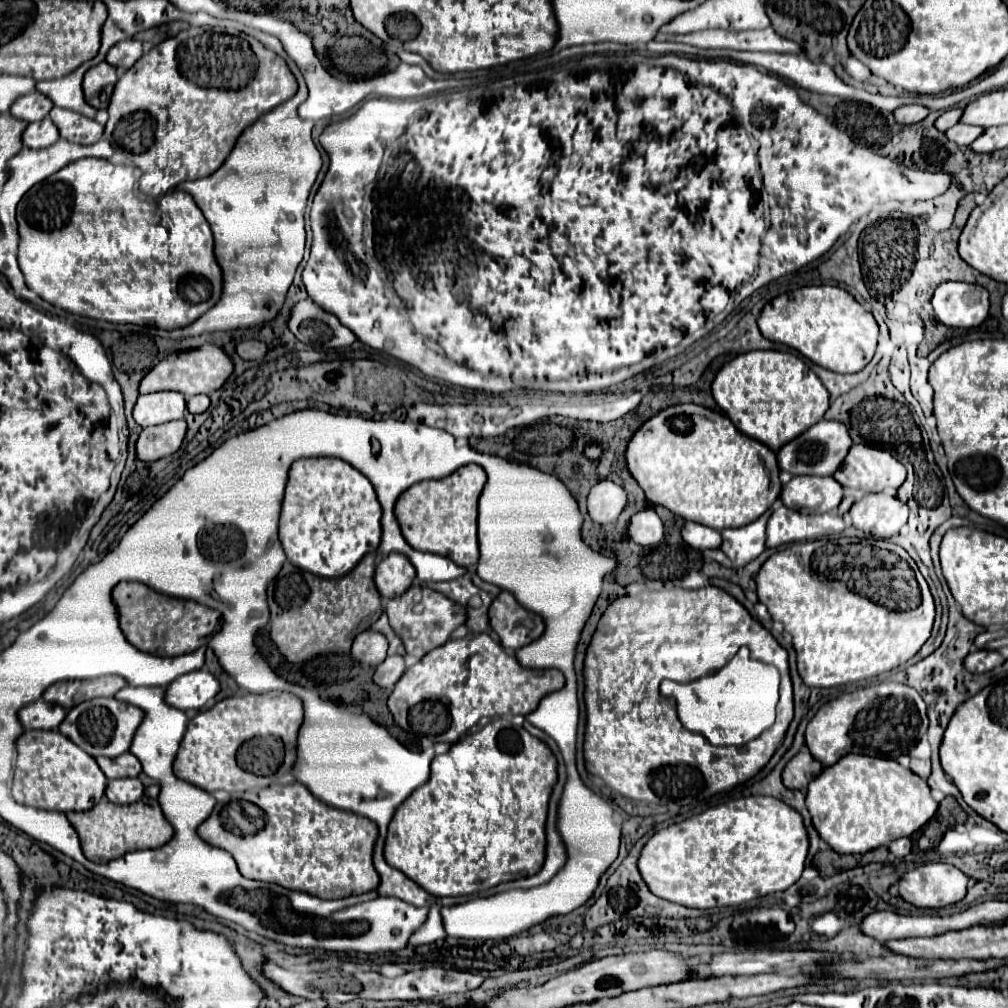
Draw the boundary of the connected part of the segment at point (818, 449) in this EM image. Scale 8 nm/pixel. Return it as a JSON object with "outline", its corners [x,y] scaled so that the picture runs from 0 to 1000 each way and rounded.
{"outline":[[[814,416],[811,422],[807,422],[807,426],[795,430],[791,438],[783,438],[783,441],[777,441],[771,447],[773,465],[783,467],[785,471],[826,471],[834,461],[834,457],[838,455],[838,451],[842,449],[842,443],[844,434],[838,422],[834,422],[834,418]]]}

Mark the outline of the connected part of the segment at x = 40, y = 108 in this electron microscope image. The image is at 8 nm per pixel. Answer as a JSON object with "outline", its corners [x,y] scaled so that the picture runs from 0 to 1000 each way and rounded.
{"outline":[[[33,90],[33,92],[25,94],[25,96],[19,96],[11,104],[11,114],[21,118],[21,120],[33,122],[33,120],[41,120],[43,116],[47,116],[51,106],[53,106],[53,102],[49,100],[49,96],[45,96],[39,90]]]}

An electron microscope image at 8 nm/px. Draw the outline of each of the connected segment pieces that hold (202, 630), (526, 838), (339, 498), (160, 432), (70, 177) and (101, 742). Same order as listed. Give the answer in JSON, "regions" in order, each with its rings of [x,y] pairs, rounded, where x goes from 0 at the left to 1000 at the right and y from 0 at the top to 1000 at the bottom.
{"regions":[[[[120,576],[112,584],[112,596],[118,604],[120,624],[130,640],[158,652],[174,652],[182,646],[193,646],[205,638],[213,626],[219,608],[189,594],[168,592],[136,576]]],[[[497,711],[481,719],[477,725],[467,727],[447,739],[447,743],[439,749],[434,749],[428,757],[428,771],[422,779],[412,783],[406,793],[398,797],[398,801],[392,805],[392,811],[386,818],[386,828],[382,834],[382,854],[400,864],[406,872],[410,872],[414,878],[418,878],[424,886],[432,890],[455,890],[455,888],[471,888],[477,884],[483,884],[495,876],[501,874],[511,874],[515,870],[525,870],[531,868],[539,854],[541,854],[541,814],[543,814],[543,797],[549,785],[549,779],[553,777],[553,753],[549,745],[543,741],[543,737],[535,735],[527,727],[523,727],[519,721],[511,721],[505,713]]],[[[334,453],[293,457],[279,503],[277,533],[285,555],[297,564],[316,572],[342,572],[378,539],[378,501],[368,477]]],[[[166,418],[154,424],[144,424],[136,438],[136,453],[140,457],[156,457],[160,453],[172,451],[186,430],[186,418]]],[[[78,158],[74,162],[68,162],[61,170],[53,172],[53,176],[47,176],[45,180],[33,184],[23,197],[17,203],[17,221],[20,235],[17,258],[27,283],[45,299],[49,299],[55,305],[61,305],[64,309],[84,313],[90,316],[102,316],[108,320],[134,320],[134,322],[152,322],[158,326],[178,326],[186,324],[191,318],[195,318],[199,313],[203,313],[219,295],[221,289],[221,269],[213,257],[211,251],[211,233],[209,225],[203,219],[199,207],[195,207],[191,195],[184,189],[168,189],[164,195],[156,199],[144,199],[138,197],[132,191],[132,166],[130,164],[112,164],[106,158]]],[[[98,691],[82,695],[80,699],[74,699],[64,715],[59,719],[59,725],[68,731],[76,741],[84,743],[90,751],[118,751],[120,747],[128,745],[132,729],[136,721],[142,715],[142,705],[130,697],[118,695],[114,691]]]]}

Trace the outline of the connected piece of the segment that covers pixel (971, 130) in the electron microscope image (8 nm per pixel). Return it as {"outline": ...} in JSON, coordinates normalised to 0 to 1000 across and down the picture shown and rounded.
{"outline":[[[949,122],[947,126],[943,126],[941,130],[938,130],[939,138],[949,142],[949,144],[963,144],[977,128],[969,128],[965,124],[957,124],[957,122]]]}

